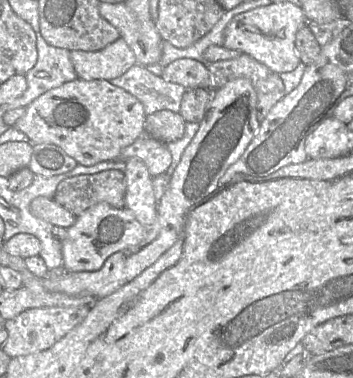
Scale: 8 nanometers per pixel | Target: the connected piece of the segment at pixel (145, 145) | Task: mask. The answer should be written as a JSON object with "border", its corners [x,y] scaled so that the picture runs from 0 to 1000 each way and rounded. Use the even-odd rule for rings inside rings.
{"border":[[[414,347],[346,394],[337,421],[360,423],[374,415],[399,421],[431,468],[467,458],[487,429],[473,381],[436,368]]]}

